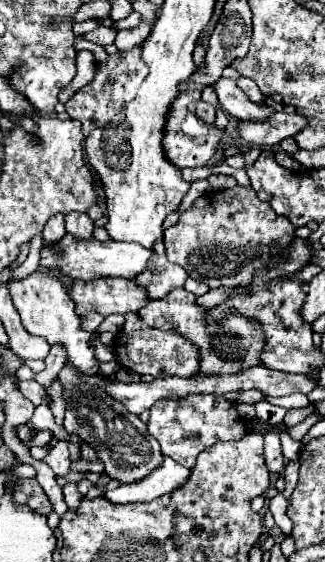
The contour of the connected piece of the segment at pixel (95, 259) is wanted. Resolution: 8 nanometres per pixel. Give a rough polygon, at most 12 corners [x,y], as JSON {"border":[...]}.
{"border":[[66,234],[42,246],[40,268],[72,280],[146,270],[150,250]]}

